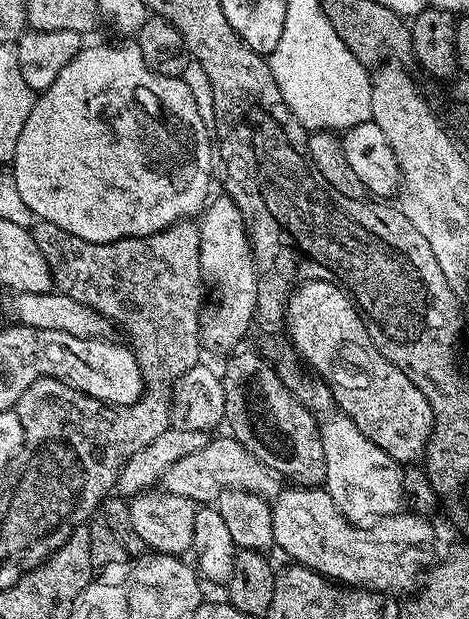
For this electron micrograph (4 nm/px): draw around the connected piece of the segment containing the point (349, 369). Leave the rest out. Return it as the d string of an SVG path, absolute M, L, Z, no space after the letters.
M319 283L314 289L316 290L311 294L307 304L307 289L302 286L295 287L285 301L284 332L293 351L298 354L306 351L305 363L332 385L337 407L349 416L352 422L356 422L358 429L372 442L376 442L380 450L387 452L393 460L403 466L409 466L413 460L421 461L434 430L434 415L428 398L424 398L424 394L411 382L408 374L401 372L377 349L370 337L367 321L343 288L330 283Z

